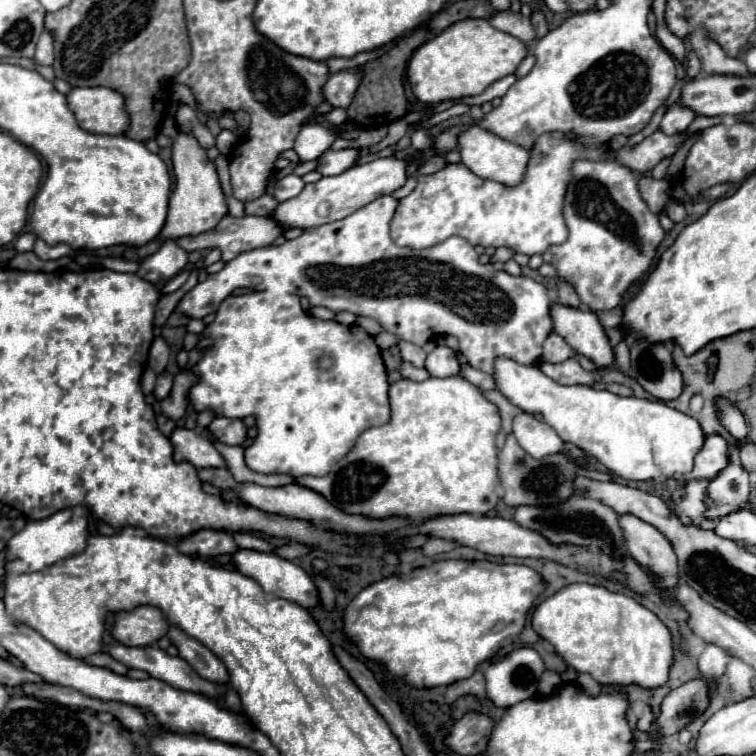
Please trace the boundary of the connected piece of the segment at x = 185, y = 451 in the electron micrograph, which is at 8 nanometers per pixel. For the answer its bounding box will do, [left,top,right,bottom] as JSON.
[170,427,224,469]

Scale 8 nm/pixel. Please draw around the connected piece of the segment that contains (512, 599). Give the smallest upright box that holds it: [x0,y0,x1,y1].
[344,561,546,687]

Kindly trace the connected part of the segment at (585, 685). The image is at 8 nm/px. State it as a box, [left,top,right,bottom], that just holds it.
[578,673,600,697]

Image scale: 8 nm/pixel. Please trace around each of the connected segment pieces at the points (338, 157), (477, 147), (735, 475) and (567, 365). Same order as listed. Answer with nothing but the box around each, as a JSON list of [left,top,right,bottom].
[[316,149,358,175],[458,125,528,185],[704,463,750,519],[540,357,602,385]]

